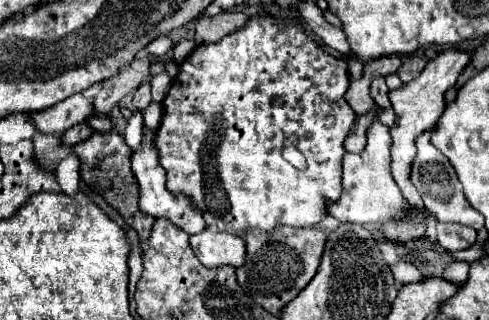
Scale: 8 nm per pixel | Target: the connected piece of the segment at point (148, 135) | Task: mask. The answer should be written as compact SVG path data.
M143 130L145 138L143 138L143 144L141 144L141 150L133 152L133 172L139 180L139 192L141 192L141 198L139 198L139 204L141 204L141 212L145 212L147 216L153 216L153 218L167 218L171 220L173 224L177 224L179 228L183 228L187 234L197 234L205 228L205 222L203 222L203 216L201 212L193 210L189 200L183 196L183 194L177 194L173 196L167 188L165 188L165 170L159 166L159 160L157 160L157 150L155 150L155 132L153 130Z

